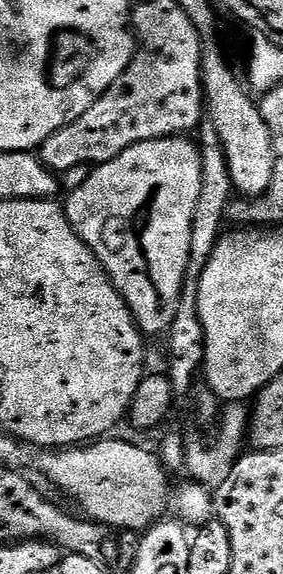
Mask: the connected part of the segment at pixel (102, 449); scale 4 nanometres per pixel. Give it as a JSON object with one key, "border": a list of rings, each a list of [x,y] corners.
{"border":[[[105,437],[68,449],[45,449],[37,453],[33,463],[59,490],[66,491],[88,518],[98,523],[141,533],[166,518],[169,503],[177,510],[176,518],[186,525],[200,525],[214,518],[213,496],[204,483],[181,483],[169,499],[171,475],[160,458],[145,447],[113,438]]]}

